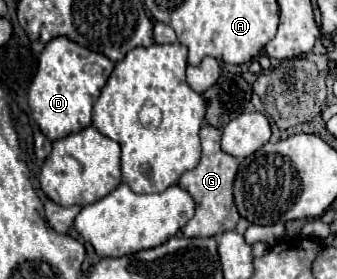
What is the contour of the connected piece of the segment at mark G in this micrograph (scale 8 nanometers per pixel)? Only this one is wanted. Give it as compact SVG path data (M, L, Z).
M204 123L200 129L200 145L202 145L200 163L194 169L186 171L178 181L178 185L184 191L188 191L196 203L194 217L182 227L182 233L186 237L222 235L224 231L234 231L240 219L232 195L232 183L234 183L234 173L238 171L238 161L220 149L220 131L208 123Z

